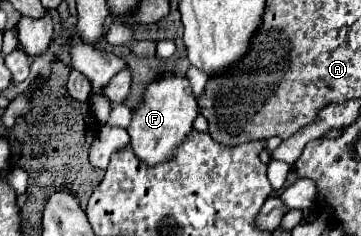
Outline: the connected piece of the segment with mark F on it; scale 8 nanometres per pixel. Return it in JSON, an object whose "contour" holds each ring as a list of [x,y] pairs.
{"contour":[[[165,73],[159,79],[151,81],[145,89],[143,101],[133,109],[131,125],[127,133],[131,135],[131,149],[147,165],[157,165],[171,157],[175,147],[185,139],[187,131],[193,129],[193,121],[199,113],[199,105],[191,91],[191,85],[185,75]]]}

